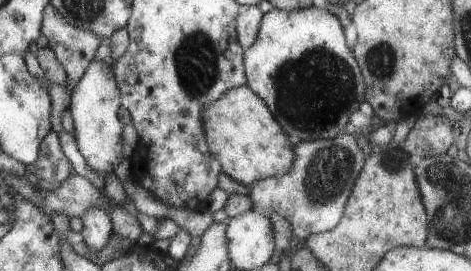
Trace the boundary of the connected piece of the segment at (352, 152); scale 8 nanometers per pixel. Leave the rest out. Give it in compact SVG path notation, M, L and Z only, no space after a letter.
M344 132L332 137L332 139L300 141L298 145L294 146L294 153L296 153L294 165L286 175L260 179L253 184L250 196L255 207L258 207L264 214L278 213L284 217L292 225L294 236L298 237L304 245L304 242L310 237L332 231L338 227L338 223L341 223L350 195L352 195L354 187L356 187L356 183L366 167L369 155L364 153L364 149L360 147L358 137Z

